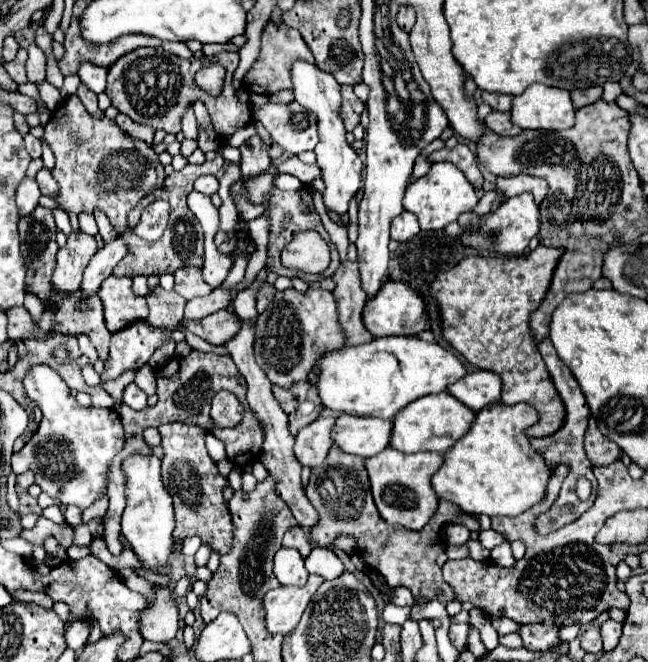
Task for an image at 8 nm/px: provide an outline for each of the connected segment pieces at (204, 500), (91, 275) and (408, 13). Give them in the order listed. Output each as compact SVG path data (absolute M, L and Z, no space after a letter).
M164 424L158 428L162 436L162 482L168 494L174 500L174 514L176 514L176 528L174 540L186 536L202 538L202 544L208 544L214 552L226 554L232 546L232 518L228 510L228 502L222 496L224 490L224 476L218 472L214 460L208 456L204 438L206 430L200 426L188 424Z
M112 240L110 244L104 244L96 250L96 254L90 258L90 264L84 270L84 280L80 286L84 298L98 294L102 282L112 274L112 268L124 258L124 254L126 246L120 240Z
M402 6L402 8L398 10L398 26L400 26L404 32L408 32L408 30L412 30L414 22L416 22L414 10L412 10L410 6Z

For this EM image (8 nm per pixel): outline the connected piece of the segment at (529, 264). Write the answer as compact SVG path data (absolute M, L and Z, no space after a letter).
M538 246L526 256L468 256L452 270L440 274L436 282L430 286L430 294L440 304L440 316L442 316L442 334L444 338L476 368L496 372L502 380L502 402L514 406L516 402L528 402L536 406L540 414L538 426L528 428L528 436L552 436L560 426L564 424L564 402L556 394L554 382L544 366L544 360L536 348L536 340L530 332L530 314L540 306L544 300L548 286L552 282L552 274L558 266L560 256L564 254L564 248L550 248L550 246Z

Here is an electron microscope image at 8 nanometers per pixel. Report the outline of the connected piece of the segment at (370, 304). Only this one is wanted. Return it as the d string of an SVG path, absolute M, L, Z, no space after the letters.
M388 280L380 292L376 294L376 298L368 300L364 306L364 326L372 336L396 336L396 334L404 334L404 336L416 336L418 332L426 330L430 324L424 322L426 316L426 304L422 300L422 296L410 288L406 282L394 282Z

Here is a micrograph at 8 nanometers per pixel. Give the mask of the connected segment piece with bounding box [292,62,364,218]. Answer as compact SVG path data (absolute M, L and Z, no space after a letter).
M296 62L292 68L292 82L294 82L294 96L296 102L300 102L304 108L310 108L318 116L318 132L320 142L314 148L316 152L316 164L320 168L322 180L324 180L324 206L330 212L336 212L340 218L348 214L350 200L360 192L362 188L362 160L358 152L354 152L346 142L346 130L342 124L342 118L338 114L340 108L340 84L332 78L332 74L320 70L314 64Z

